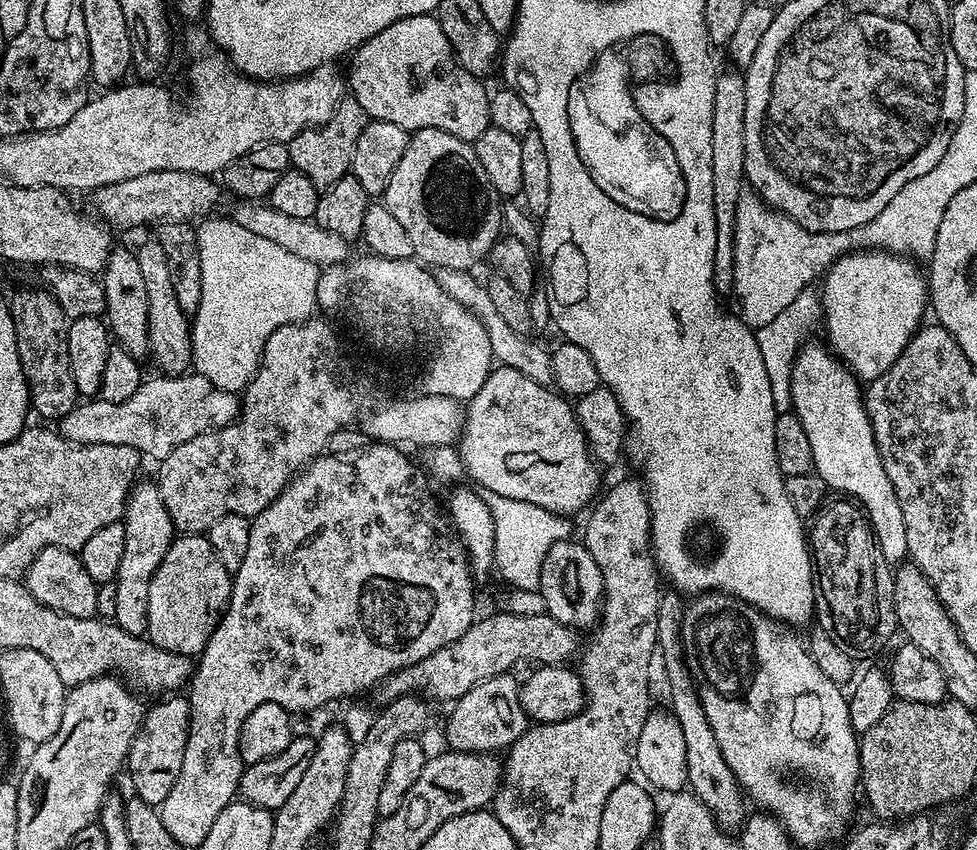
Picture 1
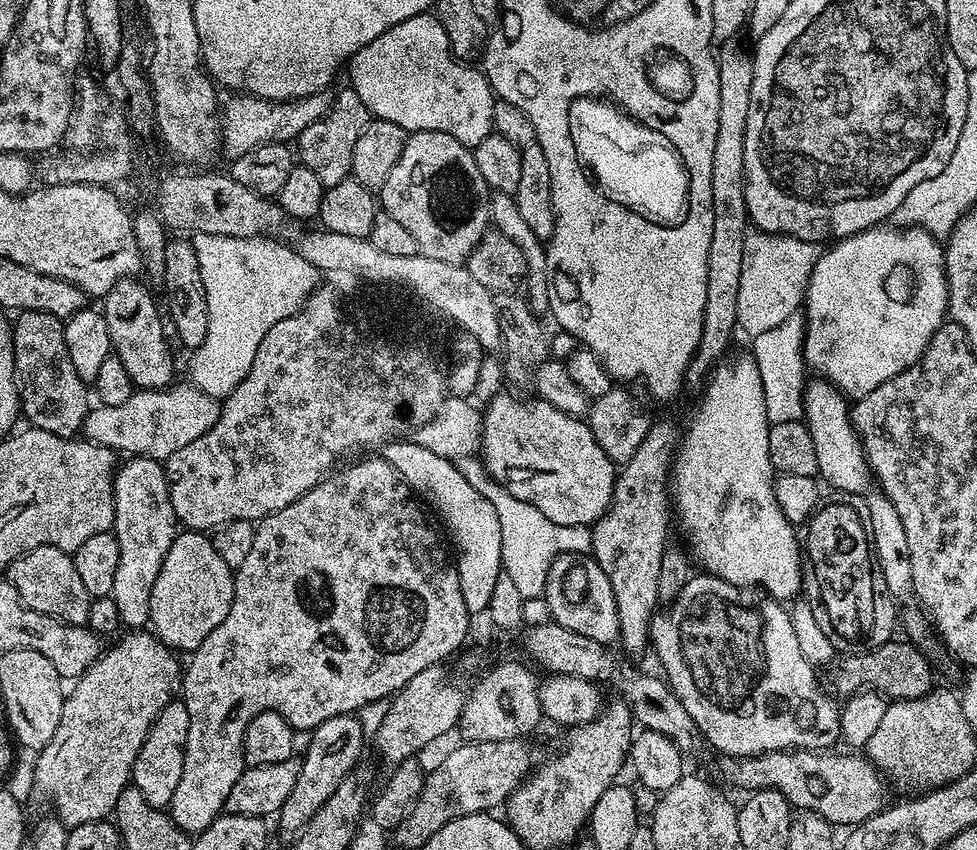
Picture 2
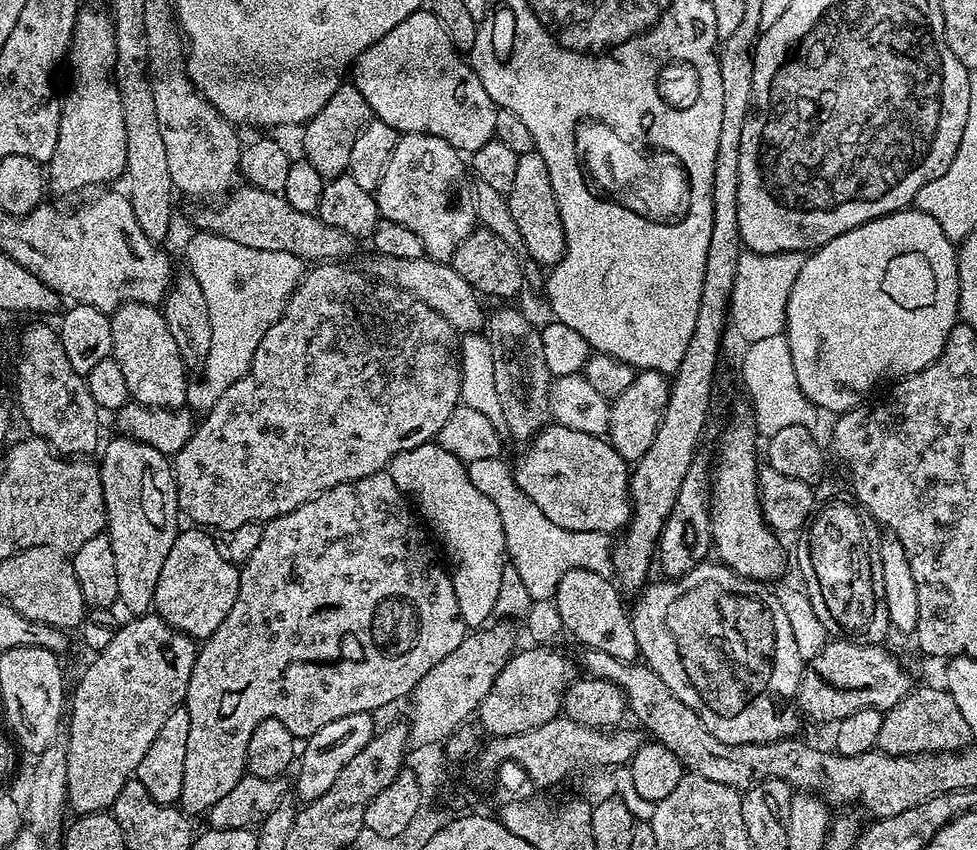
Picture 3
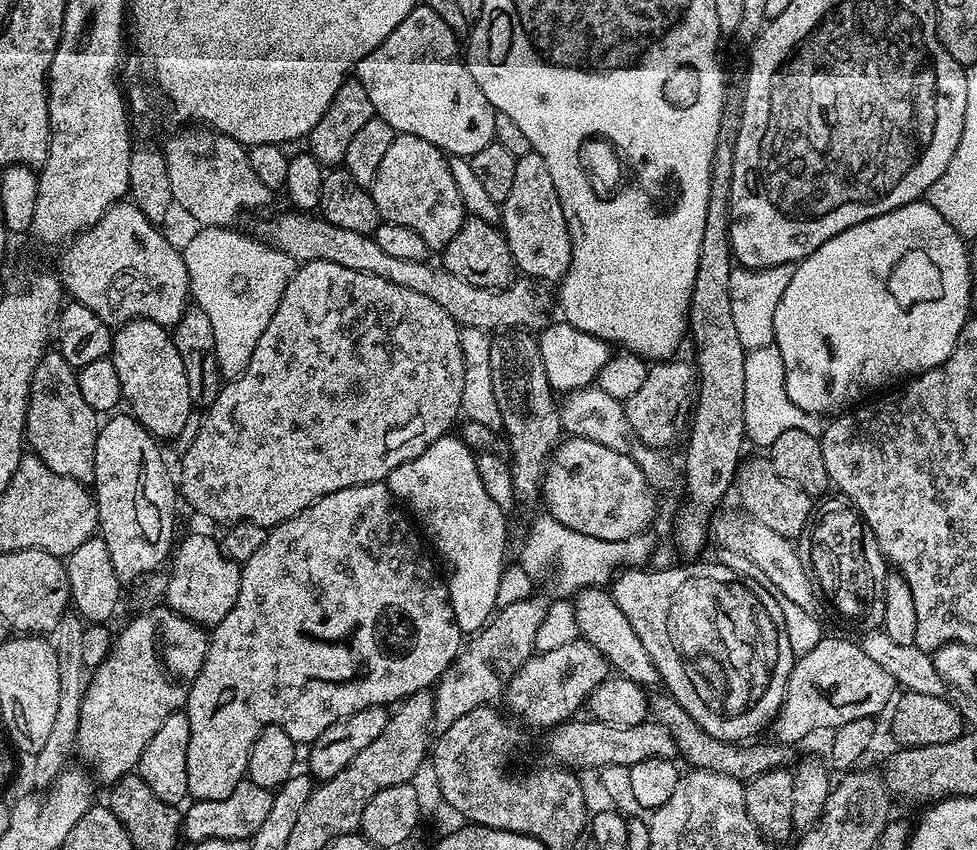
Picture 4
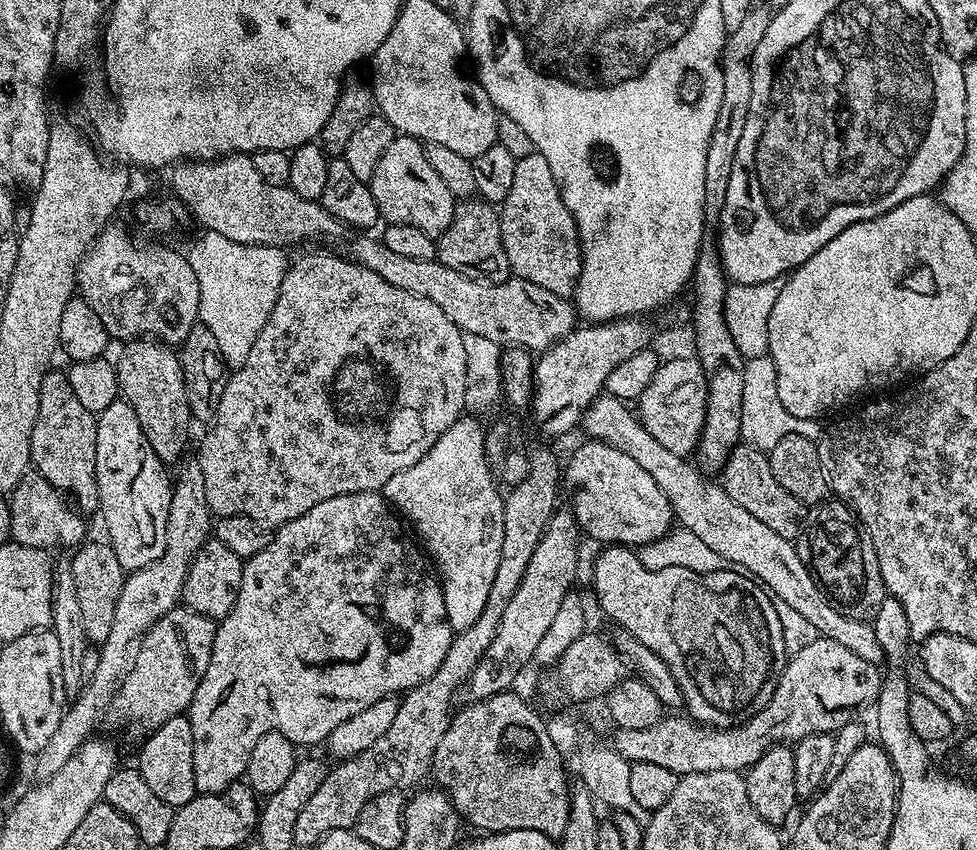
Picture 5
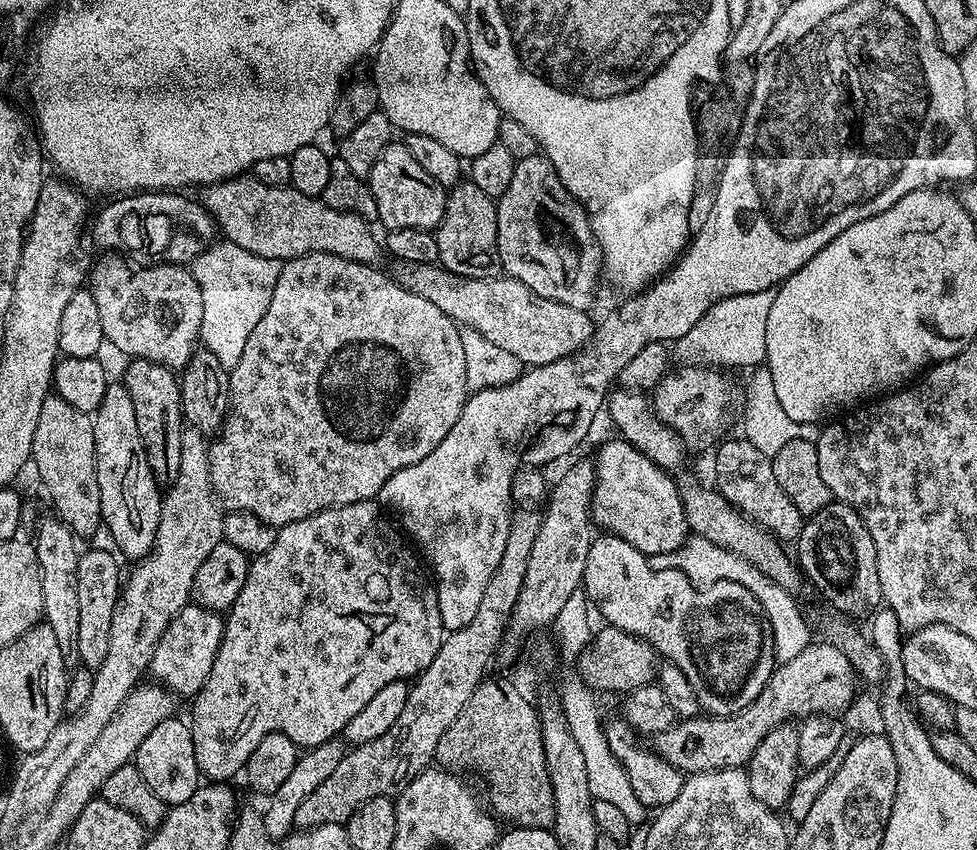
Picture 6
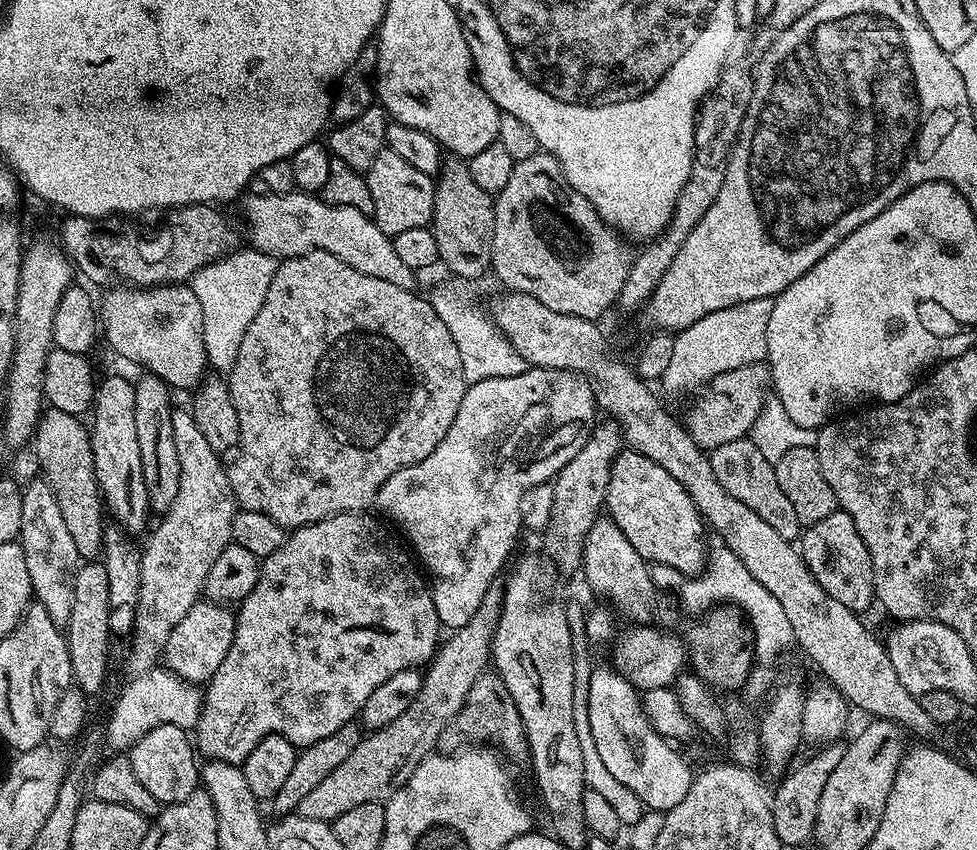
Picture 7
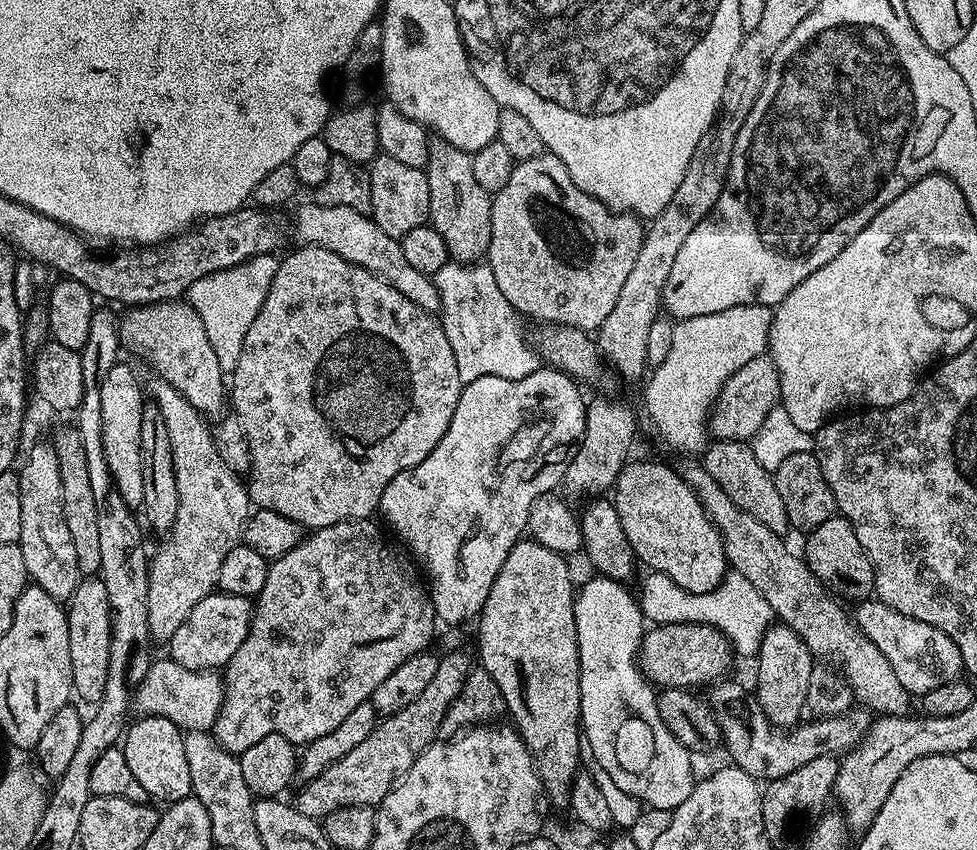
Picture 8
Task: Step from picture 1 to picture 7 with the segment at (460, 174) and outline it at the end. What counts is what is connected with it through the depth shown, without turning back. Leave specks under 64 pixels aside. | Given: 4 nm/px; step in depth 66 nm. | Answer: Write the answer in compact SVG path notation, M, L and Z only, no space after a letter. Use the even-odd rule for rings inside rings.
M385 147L378 158L374 158L374 166L370 166L366 179L370 186L370 198L374 198L371 217L382 234L393 237L402 234L402 230L427 228L431 225L436 197L433 177L422 174L422 170L414 170L410 162Z

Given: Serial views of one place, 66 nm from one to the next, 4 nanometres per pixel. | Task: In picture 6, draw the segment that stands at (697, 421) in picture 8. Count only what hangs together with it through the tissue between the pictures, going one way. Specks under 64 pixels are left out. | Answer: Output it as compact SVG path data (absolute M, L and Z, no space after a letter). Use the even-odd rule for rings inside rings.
M771 288L754 294L734 294L722 298L681 340L675 341L674 356L684 366L717 366L722 370L751 370L766 361L766 322L770 306L774 306L775 291Z

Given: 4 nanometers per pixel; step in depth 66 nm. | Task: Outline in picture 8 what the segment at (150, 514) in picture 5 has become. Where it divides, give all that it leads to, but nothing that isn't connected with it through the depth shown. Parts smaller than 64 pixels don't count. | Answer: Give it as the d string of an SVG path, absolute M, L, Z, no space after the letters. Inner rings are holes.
M117 362L110 370L106 370L106 378L102 378L100 393L102 394L102 450L106 454L106 466L110 466L110 474L114 486L118 486L118 494L122 494L129 508L136 510L143 502L142 446L139 445L139 438L146 407L146 392L142 384L140 388L140 380L136 377L135 370L124 362Z

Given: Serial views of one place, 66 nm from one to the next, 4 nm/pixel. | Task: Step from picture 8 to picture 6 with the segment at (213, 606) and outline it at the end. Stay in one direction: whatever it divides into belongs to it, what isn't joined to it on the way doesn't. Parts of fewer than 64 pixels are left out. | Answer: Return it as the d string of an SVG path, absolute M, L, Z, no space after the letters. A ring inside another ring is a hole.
M189 602L182 611L166 626L152 660L148 664L151 679L160 687L168 689L177 697L196 697L202 690L214 658L222 646L225 617L219 612L212 612L198 603Z

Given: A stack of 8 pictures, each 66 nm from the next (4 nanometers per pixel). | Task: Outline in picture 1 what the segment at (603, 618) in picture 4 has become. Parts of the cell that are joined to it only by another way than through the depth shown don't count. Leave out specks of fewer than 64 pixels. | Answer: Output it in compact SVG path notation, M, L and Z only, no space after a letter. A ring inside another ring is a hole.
M569 538L554 542L542 562L540 587L544 599L544 610L567 628L591 629L599 621L604 602L602 570L590 554L590 550L579 539Z

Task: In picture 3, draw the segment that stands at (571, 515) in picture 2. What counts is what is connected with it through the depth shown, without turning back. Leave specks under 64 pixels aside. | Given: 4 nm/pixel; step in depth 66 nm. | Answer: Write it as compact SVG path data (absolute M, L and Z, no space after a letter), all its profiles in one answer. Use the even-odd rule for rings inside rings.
M552 422L540 429L527 445L528 453L514 460L514 475L519 486L557 526L566 526L566 530L586 530L587 532L606 532L616 534L627 525L632 516L632 501L628 494L629 461L623 460L613 450L607 439L591 436L579 430L568 429L564 425Z

